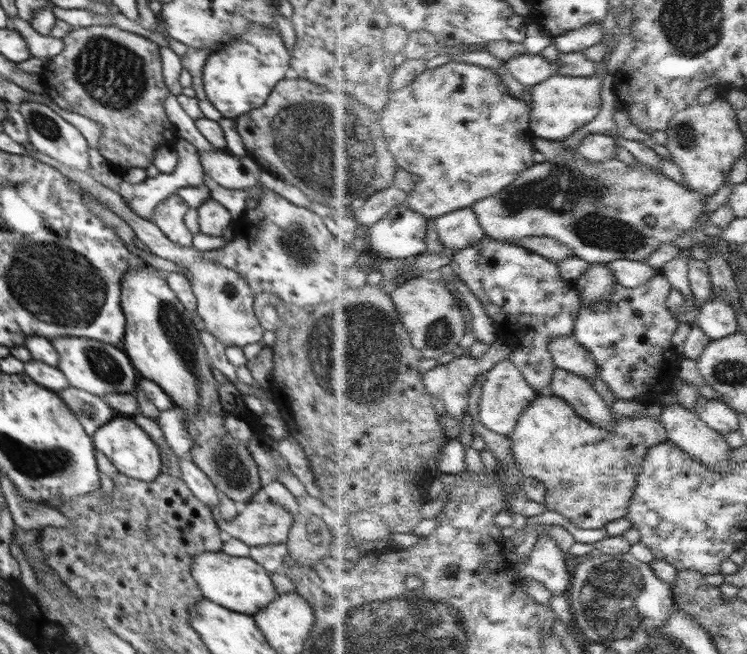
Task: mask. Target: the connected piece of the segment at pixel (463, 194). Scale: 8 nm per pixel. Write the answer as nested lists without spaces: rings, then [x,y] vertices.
[[[450,61],[448,64],[435,69],[428,69],[412,84],[394,91],[388,106],[381,116],[386,137],[389,139],[389,145],[392,147],[393,153],[397,155],[398,166],[417,174],[420,178],[416,189],[409,195],[408,205],[430,219],[437,219],[466,207],[473,207],[478,201],[500,194],[506,187],[516,182],[522,173],[537,164],[536,158],[534,158],[534,149],[537,148],[537,143],[535,142],[535,134],[530,128],[532,123],[531,107],[529,107],[526,100],[516,98],[514,94],[510,94],[507,87],[502,84],[502,78],[497,71],[478,66],[478,64]]]

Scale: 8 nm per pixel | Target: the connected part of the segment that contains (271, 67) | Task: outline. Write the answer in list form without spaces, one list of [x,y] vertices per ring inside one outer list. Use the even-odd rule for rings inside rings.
[[[252,24],[241,37],[213,52],[202,68],[202,82],[208,100],[222,117],[237,119],[250,110],[262,106],[272,89],[284,79],[291,67],[288,53],[279,30],[269,26]]]

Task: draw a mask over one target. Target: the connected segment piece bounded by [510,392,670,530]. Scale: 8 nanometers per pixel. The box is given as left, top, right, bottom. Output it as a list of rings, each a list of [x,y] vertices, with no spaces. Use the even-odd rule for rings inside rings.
[[[540,393],[536,401],[524,411],[520,423],[510,436],[512,452],[518,468],[525,477],[533,477],[546,484],[549,494],[546,506],[569,518],[572,524],[582,529],[601,530],[610,522],[627,518],[637,494],[639,479],[643,474],[650,448],[670,441],[670,431],[660,417],[644,415],[620,415],[616,431],[604,429],[582,416],[572,403],[556,394]]]

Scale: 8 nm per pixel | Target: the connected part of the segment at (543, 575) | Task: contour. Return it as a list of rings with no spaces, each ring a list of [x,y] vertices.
[[[543,533],[528,561],[520,565],[518,572],[543,583],[553,595],[569,596],[574,575],[568,568],[566,553],[551,535]]]

